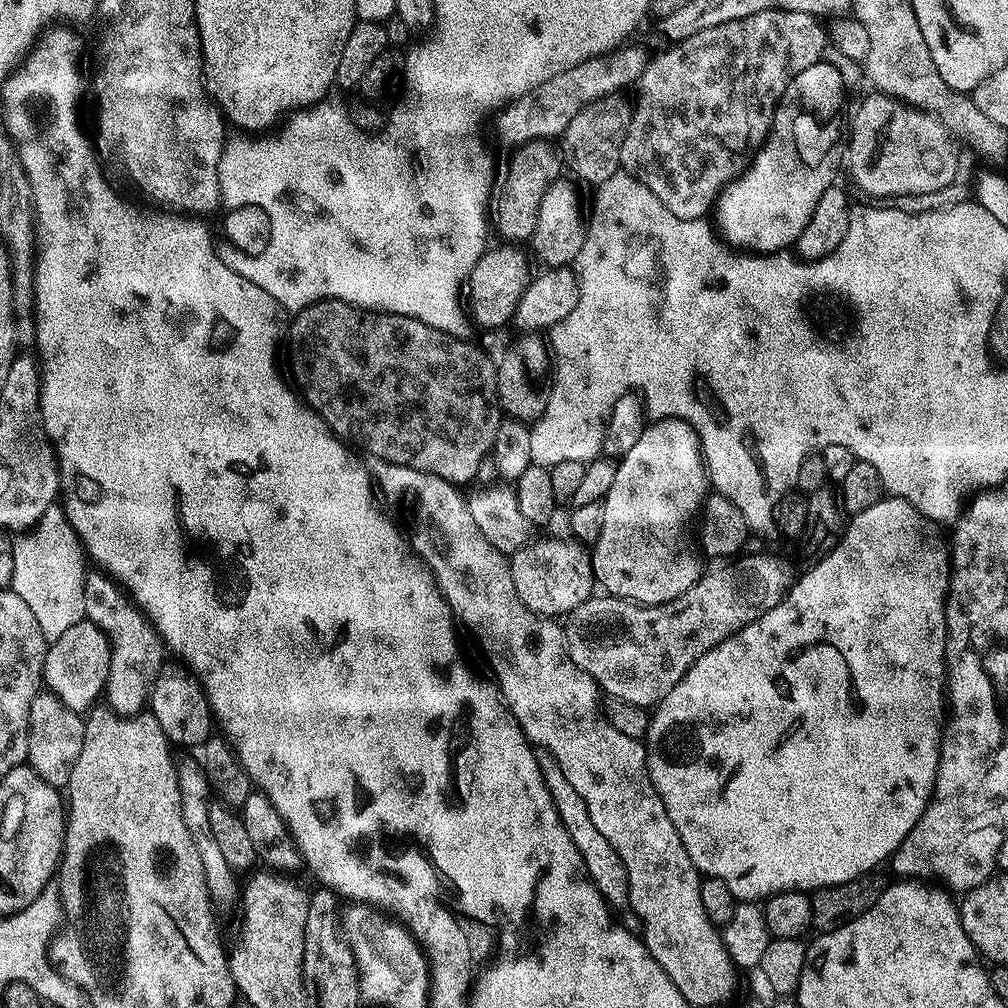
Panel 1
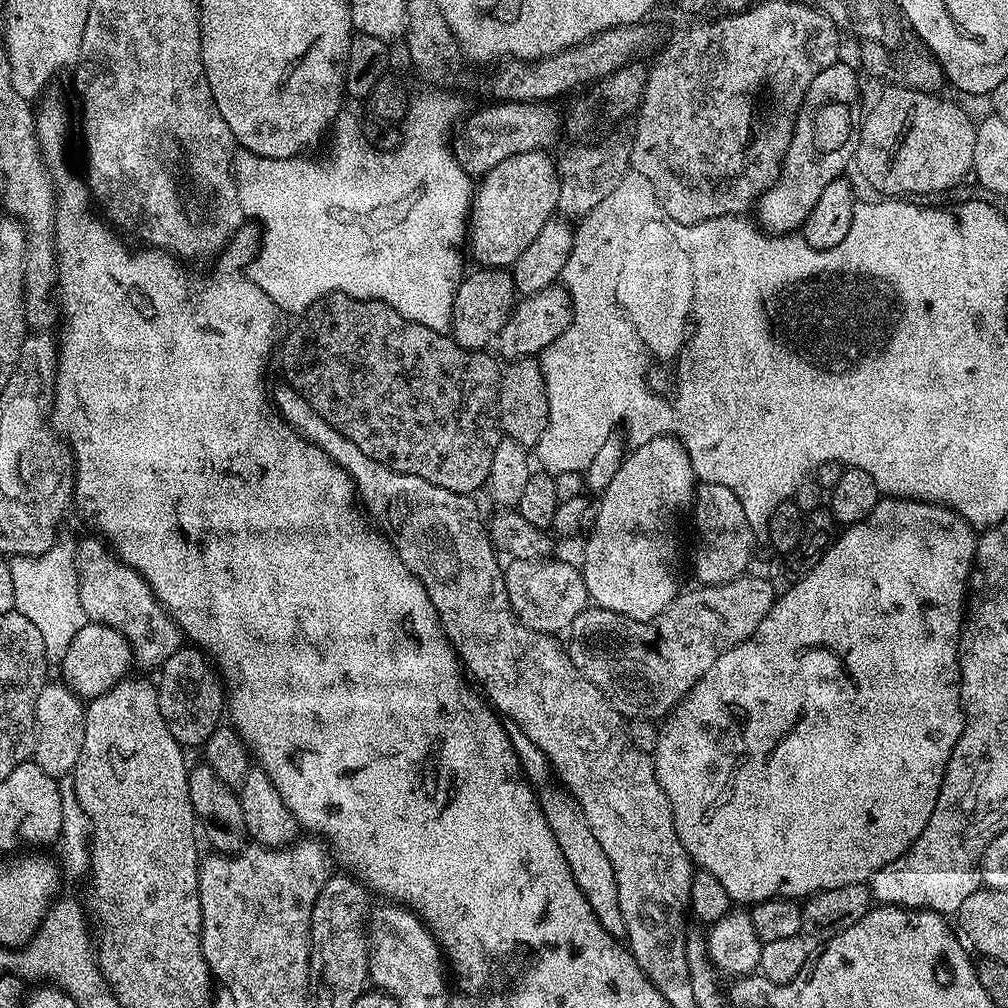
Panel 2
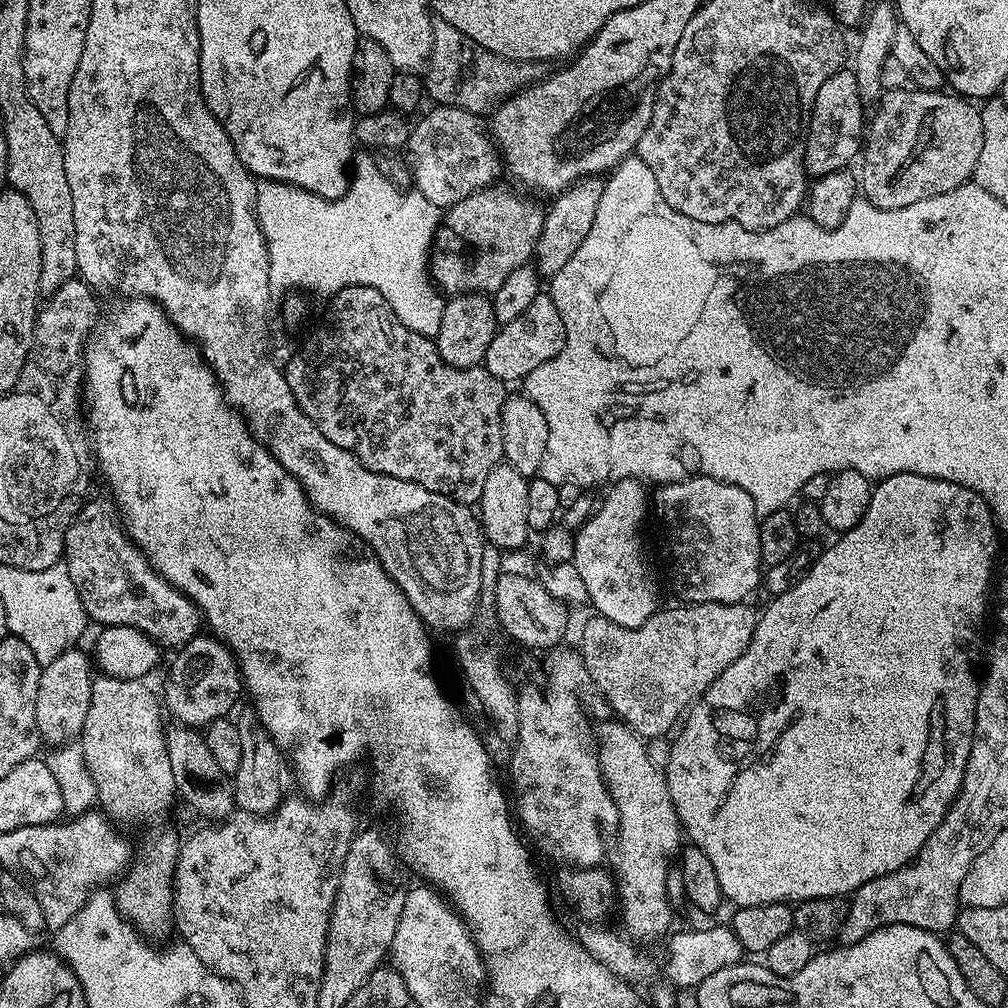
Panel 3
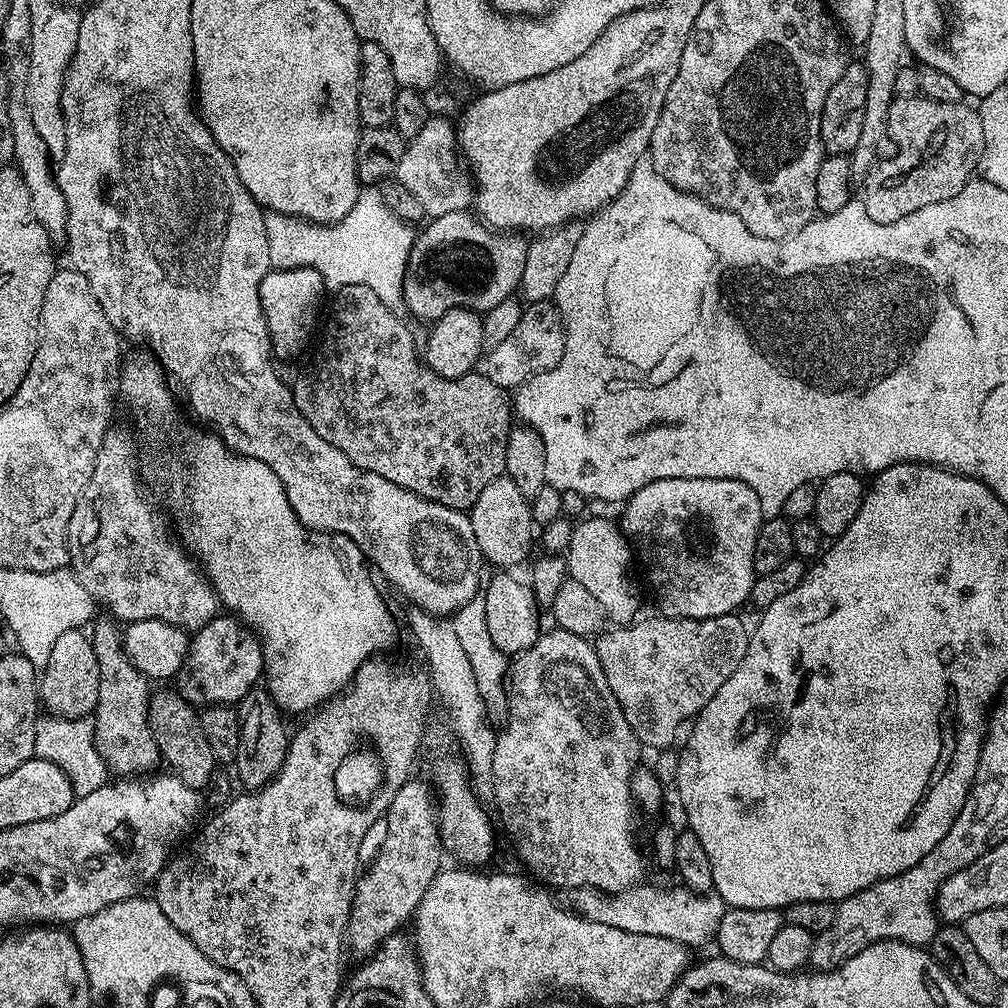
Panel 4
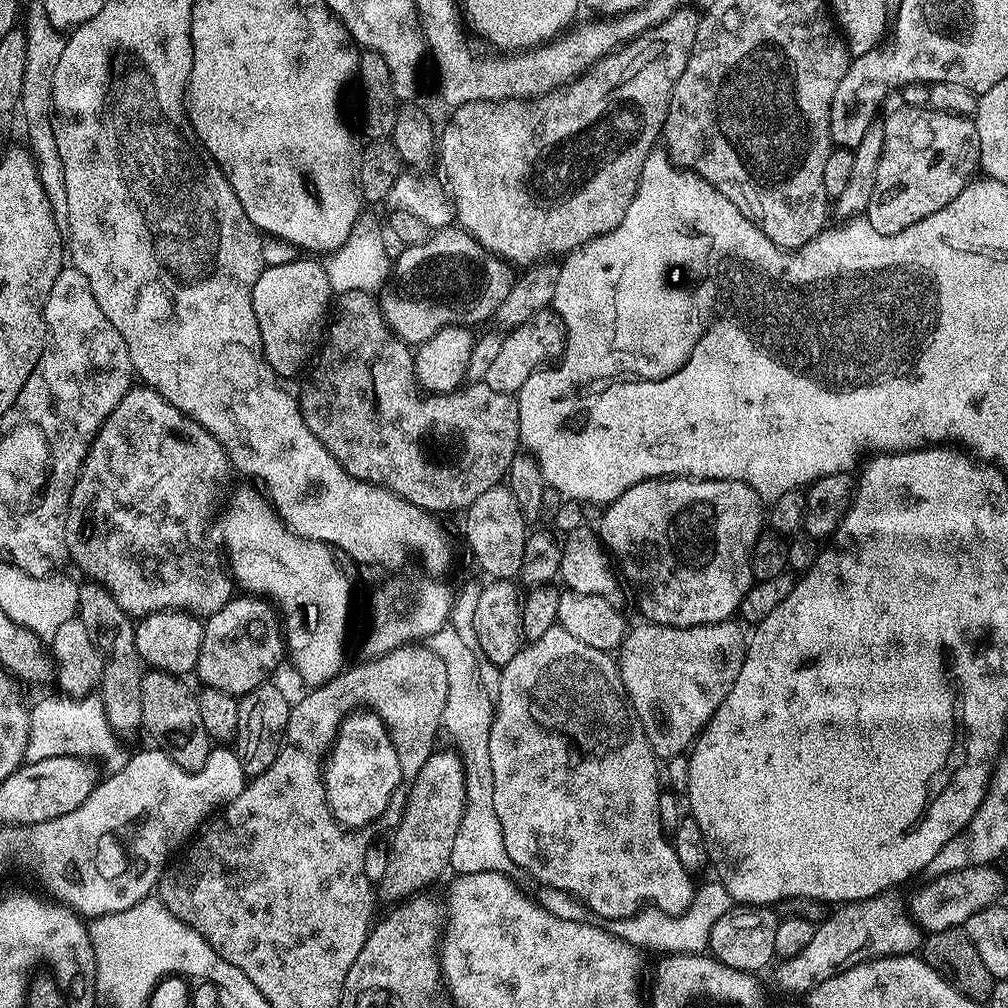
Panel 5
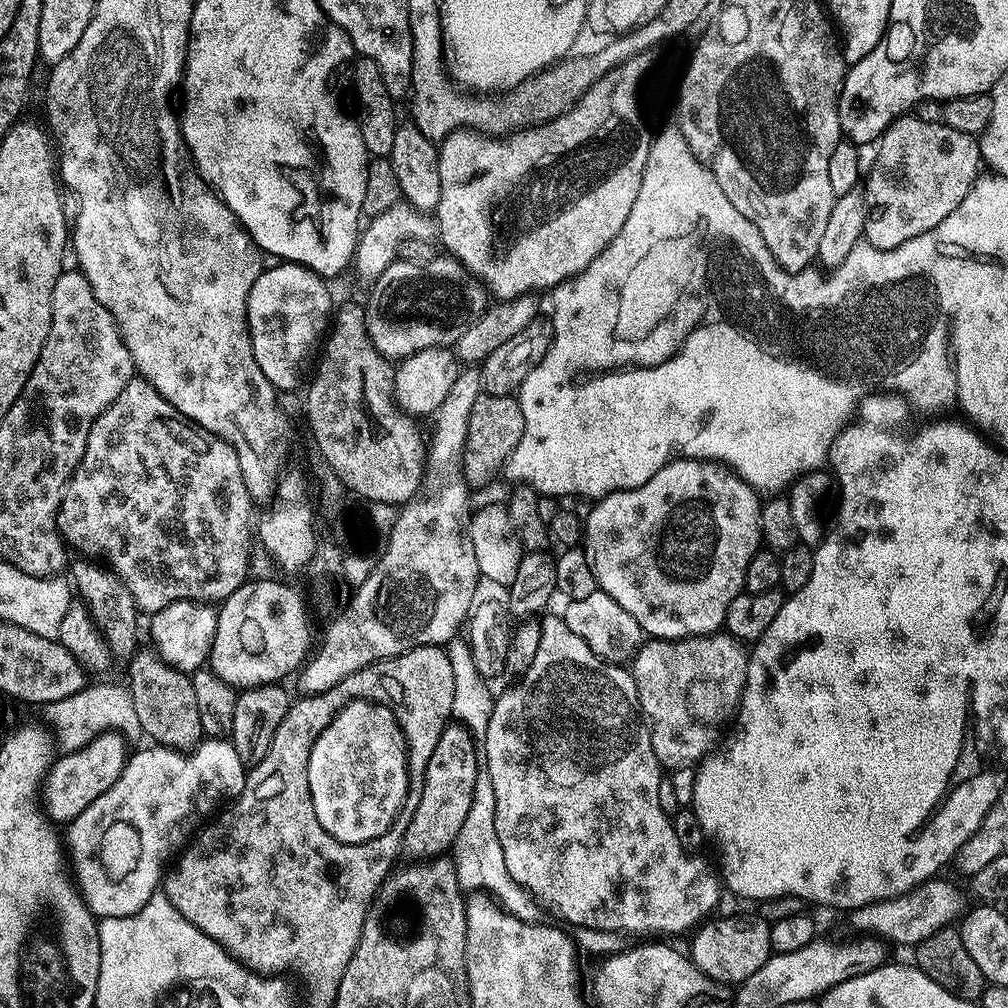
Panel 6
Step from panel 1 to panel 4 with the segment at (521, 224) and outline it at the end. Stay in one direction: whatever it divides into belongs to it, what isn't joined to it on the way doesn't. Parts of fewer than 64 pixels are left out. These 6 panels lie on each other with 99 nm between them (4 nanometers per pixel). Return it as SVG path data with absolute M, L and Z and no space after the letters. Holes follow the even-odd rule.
M468 210L442 214L429 219L427 222L429 224L425 226L424 233L421 236L419 233L413 239L413 257L425 257L428 248L432 248L436 244L442 244L442 242L458 242L458 240L478 242L478 244L484 244L486 250L490 252L492 276L490 276L490 280L486 282L486 286L482 290L472 292L468 296L468 288L456 288L456 284L452 284L452 276L440 276L440 286L436 288L436 280L432 280L432 276L436 276L436 272L444 274L444 268L448 268L448 260L444 260L440 264L432 264L432 268L428 268L428 272L424 272L424 268L418 266L418 259L409 259L408 270L404 273L403 307L405 309L409 308L418 319L435 322L438 318L442 318L442 314L454 310L456 302L470 302L470 308L473 312L483 314L489 312L494 306L498 306L498 302L502 302L519 289L522 270L526 270L526 254L529 245L527 239L523 240L525 238L523 235L513 234L508 230L493 230L479 215Z

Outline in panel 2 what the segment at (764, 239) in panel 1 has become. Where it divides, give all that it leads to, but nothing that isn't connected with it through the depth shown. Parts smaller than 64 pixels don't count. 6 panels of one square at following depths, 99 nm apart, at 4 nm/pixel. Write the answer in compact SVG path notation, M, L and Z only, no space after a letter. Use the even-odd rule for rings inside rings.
M828 104L824 108L806 110L806 120L794 120L791 125L792 141L788 148L783 149L782 159L778 164L778 176L780 172L780 181L773 183L764 191L755 205L754 212L760 215L758 224L761 229L767 230L773 234L792 234L803 225L804 220L814 210L814 202L818 202L818 197L822 195L822 190L830 186L830 182L841 179L849 171L850 165L846 163L846 158L832 160L826 158L832 150L836 150L846 138L850 138L850 122L848 122L848 112L844 106L838 104ZM828 108L828 110L826 110ZM830 108L832 108L832 134L826 134L826 116L830 120ZM828 112L828 114L826 114ZM812 114L812 116L810 116ZM812 118L812 120L808 120ZM846 171L846 172L844 172Z

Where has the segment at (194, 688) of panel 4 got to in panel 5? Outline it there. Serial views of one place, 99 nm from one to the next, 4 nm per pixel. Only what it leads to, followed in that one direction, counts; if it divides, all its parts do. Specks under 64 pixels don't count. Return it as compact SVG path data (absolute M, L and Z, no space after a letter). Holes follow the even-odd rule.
M240 595L228 600L222 610L207 617L195 670L203 687L222 690L237 698L265 683L267 676L264 675L286 660L286 636L277 609L259 595Z

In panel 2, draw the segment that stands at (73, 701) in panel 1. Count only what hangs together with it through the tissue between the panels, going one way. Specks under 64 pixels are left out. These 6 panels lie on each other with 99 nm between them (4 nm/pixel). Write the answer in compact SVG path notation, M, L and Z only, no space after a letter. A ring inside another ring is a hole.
M89 622L82 626L82 630L78 630L74 642L70 642L66 654L58 662L58 668L64 675L61 676L63 683L77 696L90 701L106 694L119 680L125 679L131 673L128 671L133 671L132 648L126 642L126 638L118 634L118 630L105 624Z

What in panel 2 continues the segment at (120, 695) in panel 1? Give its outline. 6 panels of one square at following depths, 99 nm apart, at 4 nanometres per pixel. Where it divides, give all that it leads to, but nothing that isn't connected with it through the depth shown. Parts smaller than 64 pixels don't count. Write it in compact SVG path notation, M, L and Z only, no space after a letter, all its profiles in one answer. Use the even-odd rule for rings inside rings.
M93 536L76 544L74 566L82 610L86 610L91 623L110 626L126 638L132 648L132 659L137 669L159 669L166 658L170 658L170 654L174 654L182 646L181 630L150 590L148 583L134 569L122 563L103 539Z

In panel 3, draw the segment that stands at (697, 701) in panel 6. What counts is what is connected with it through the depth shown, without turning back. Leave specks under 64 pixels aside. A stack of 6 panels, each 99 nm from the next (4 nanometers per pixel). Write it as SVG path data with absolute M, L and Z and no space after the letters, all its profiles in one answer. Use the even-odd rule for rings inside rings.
M691 602L685 608L657 610L642 626L627 628L610 622L596 614L584 624L580 632L578 651L584 660L594 688L604 695L604 700L617 712L619 719L641 738L667 737L671 728L700 699L711 684L746 650L756 629L757 613L751 612L747 603Z

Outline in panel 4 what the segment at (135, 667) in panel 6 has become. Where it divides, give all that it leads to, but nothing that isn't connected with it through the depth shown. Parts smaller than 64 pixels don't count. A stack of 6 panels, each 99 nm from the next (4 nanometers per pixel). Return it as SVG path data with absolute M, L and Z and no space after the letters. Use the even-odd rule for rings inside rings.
M175 690L153 691L148 701L148 721L163 763L165 765L168 763L172 767L169 769L179 776L182 782L186 782L186 786L204 790L218 768L218 761L210 748L210 742L206 742L200 712L188 701L183 700L179 692Z

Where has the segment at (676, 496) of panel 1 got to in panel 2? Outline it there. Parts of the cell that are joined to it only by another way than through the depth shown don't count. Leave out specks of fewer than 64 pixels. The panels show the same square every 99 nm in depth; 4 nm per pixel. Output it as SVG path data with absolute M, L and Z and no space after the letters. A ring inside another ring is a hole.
M659 436L650 442L633 447L625 455L618 474L599 497L600 509L592 524L592 533L584 544L582 571L589 601L597 608L614 610L635 620L649 620L666 610L678 595L676 588L676 559L680 556L680 540L676 537L676 523L683 508L691 509L698 481L688 451L674 436Z

